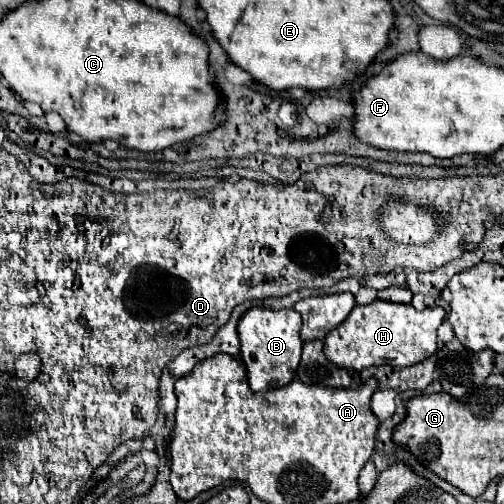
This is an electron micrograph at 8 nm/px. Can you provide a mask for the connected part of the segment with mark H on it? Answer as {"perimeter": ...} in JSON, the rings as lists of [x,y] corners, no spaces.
{"perimeter":[[[374,300],[374,302],[364,304],[364,306],[356,304],[354,310],[348,314],[348,318],[326,334],[324,354],[338,368],[356,370],[356,372],[364,370],[368,366],[380,366],[380,364],[414,366],[414,364],[426,360],[426,356],[434,354],[434,350],[436,350],[436,330],[442,324],[442,320],[444,320],[442,308],[424,308],[420,312],[410,304],[406,306],[406,304],[394,304],[394,302],[384,302],[384,300]]]}

